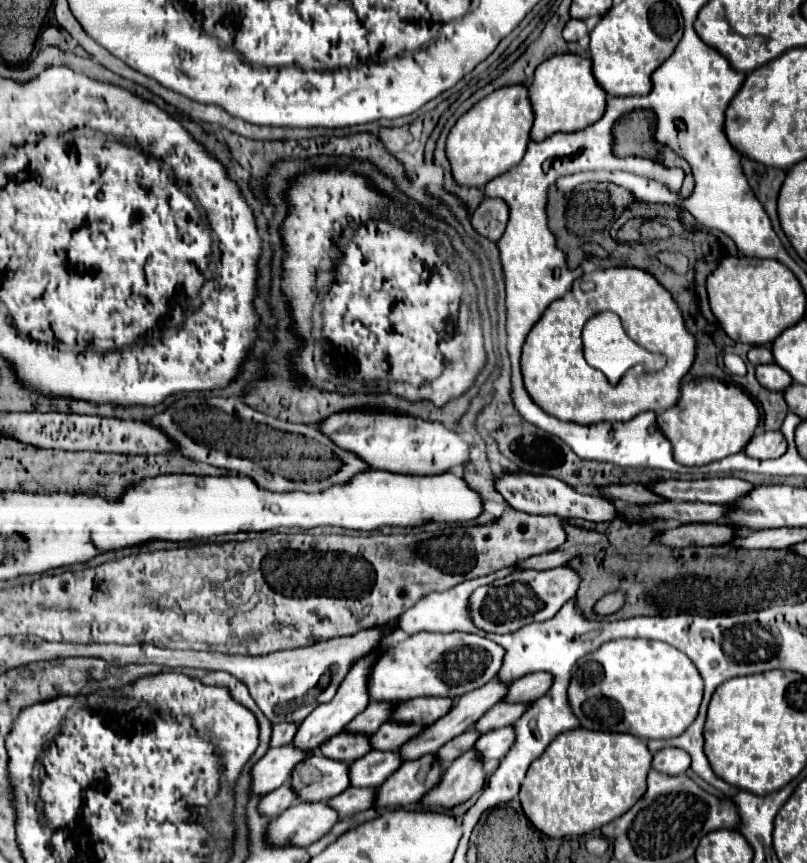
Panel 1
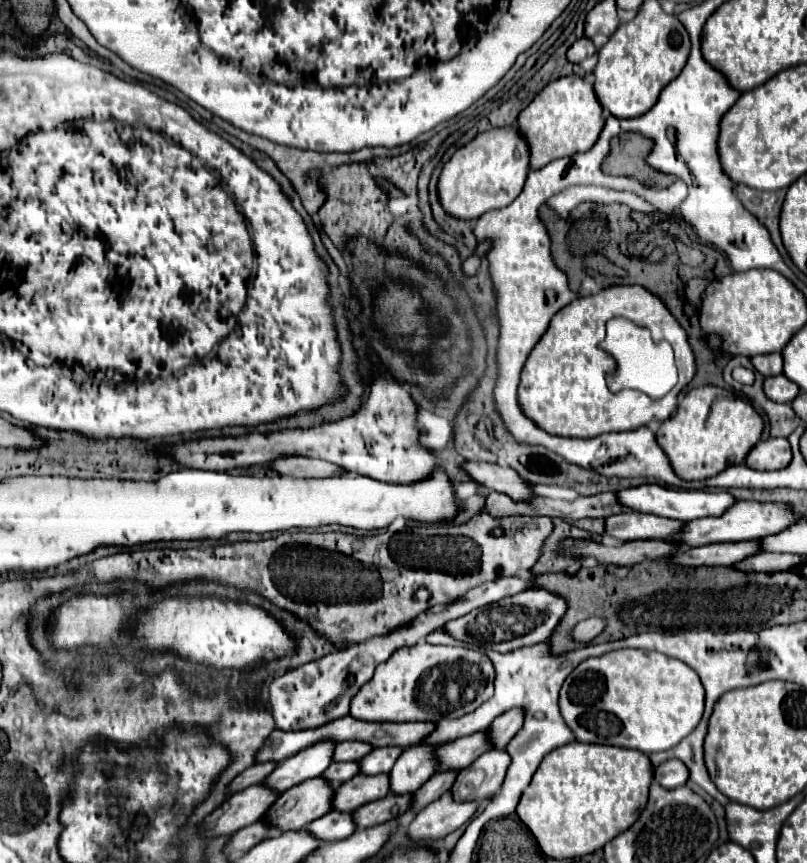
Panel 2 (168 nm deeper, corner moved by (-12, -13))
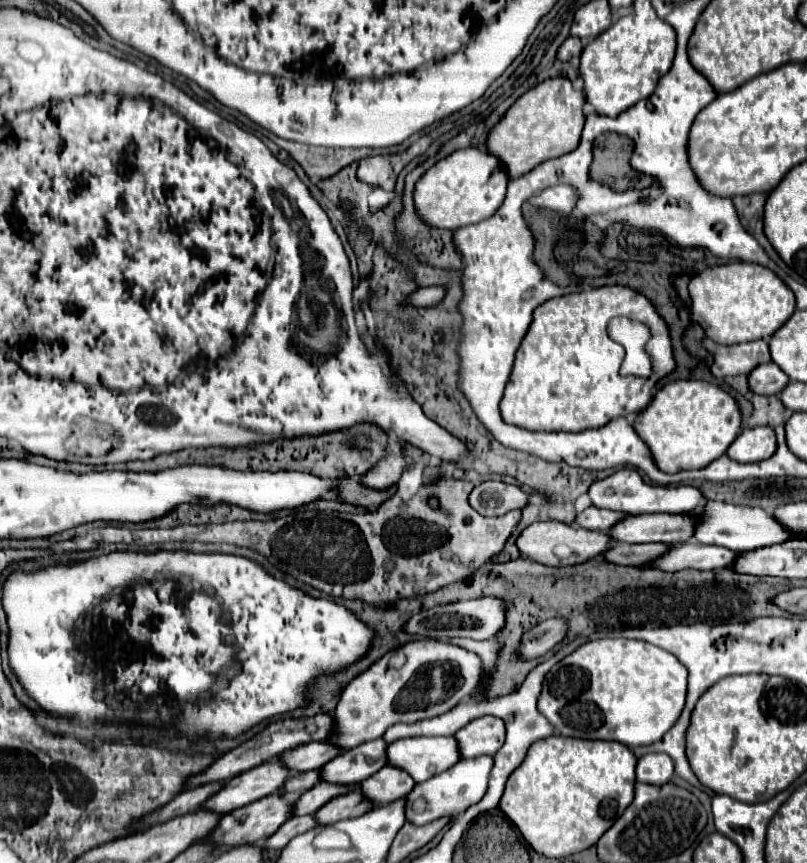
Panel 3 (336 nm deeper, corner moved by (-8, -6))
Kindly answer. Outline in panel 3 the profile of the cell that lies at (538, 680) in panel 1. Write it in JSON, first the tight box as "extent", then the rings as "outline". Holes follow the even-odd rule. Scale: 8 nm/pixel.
{"extent":[454,716,504,758],"outline":[[[482,716],[472,720],[468,726],[454,734],[456,742],[460,742],[460,758],[478,758],[478,756],[494,756],[496,750],[504,744],[504,722],[494,716]]]}

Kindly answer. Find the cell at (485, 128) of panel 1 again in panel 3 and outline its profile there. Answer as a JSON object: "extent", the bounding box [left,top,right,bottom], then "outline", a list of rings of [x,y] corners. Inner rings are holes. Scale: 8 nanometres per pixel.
{"extent":[414,148,508,230],"outline":[[[484,148],[456,150],[434,164],[414,186],[414,206],[418,218],[432,228],[458,230],[490,218],[504,200],[508,176],[504,166]]]}

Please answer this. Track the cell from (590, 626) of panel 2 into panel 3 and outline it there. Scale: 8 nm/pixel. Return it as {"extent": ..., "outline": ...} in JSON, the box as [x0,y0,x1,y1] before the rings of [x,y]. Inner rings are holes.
{"extent":[516,618,566,660],"outline":[[[560,618],[536,624],[528,632],[524,632],[524,638],[520,640],[520,646],[516,650],[518,660],[532,660],[546,654],[564,638],[564,634],[566,634],[566,622]]]}

